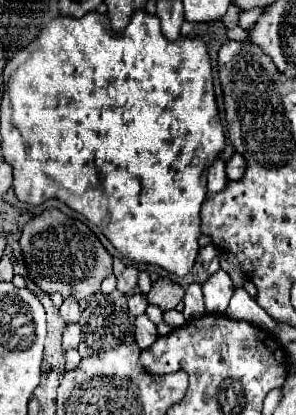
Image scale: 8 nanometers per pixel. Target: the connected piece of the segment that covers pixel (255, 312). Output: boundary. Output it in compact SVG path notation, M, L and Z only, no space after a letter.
M237 288L231 302L229 302L229 308L227 308L227 316L229 318L235 318L235 320L245 320L245 322L251 322L267 332L275 332L277 324L267 312L263 312L259 308L259 304L245 292L245 288Z

